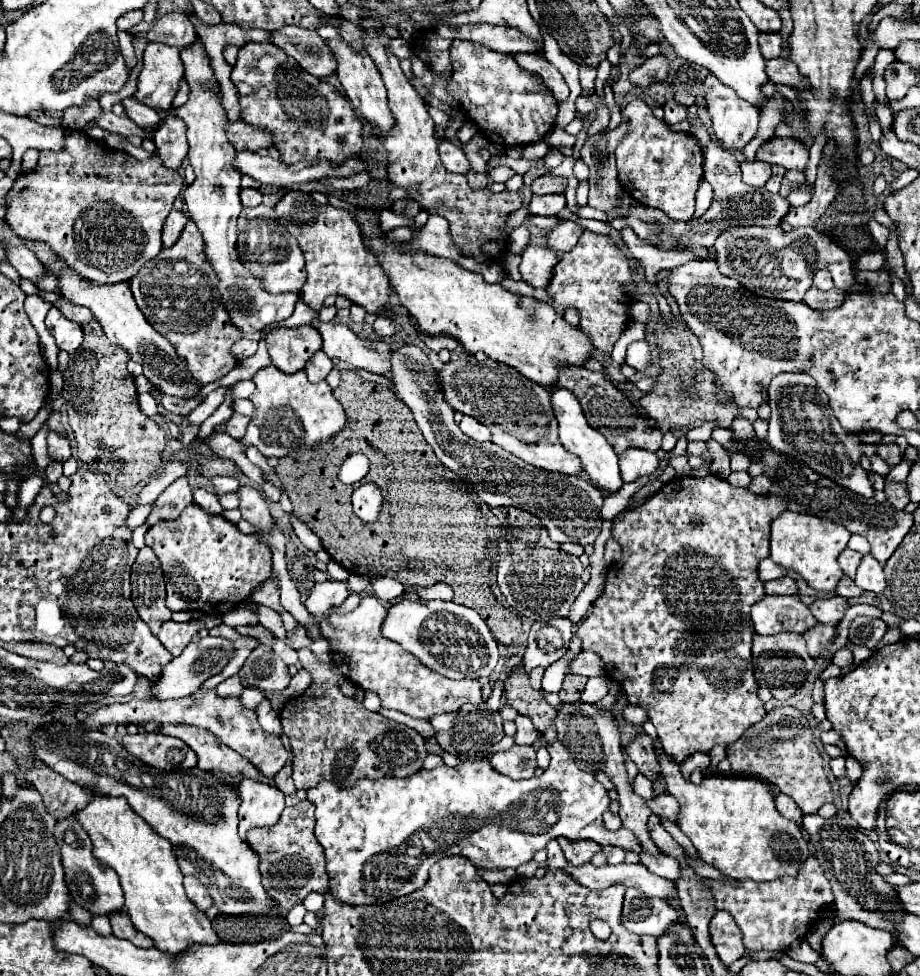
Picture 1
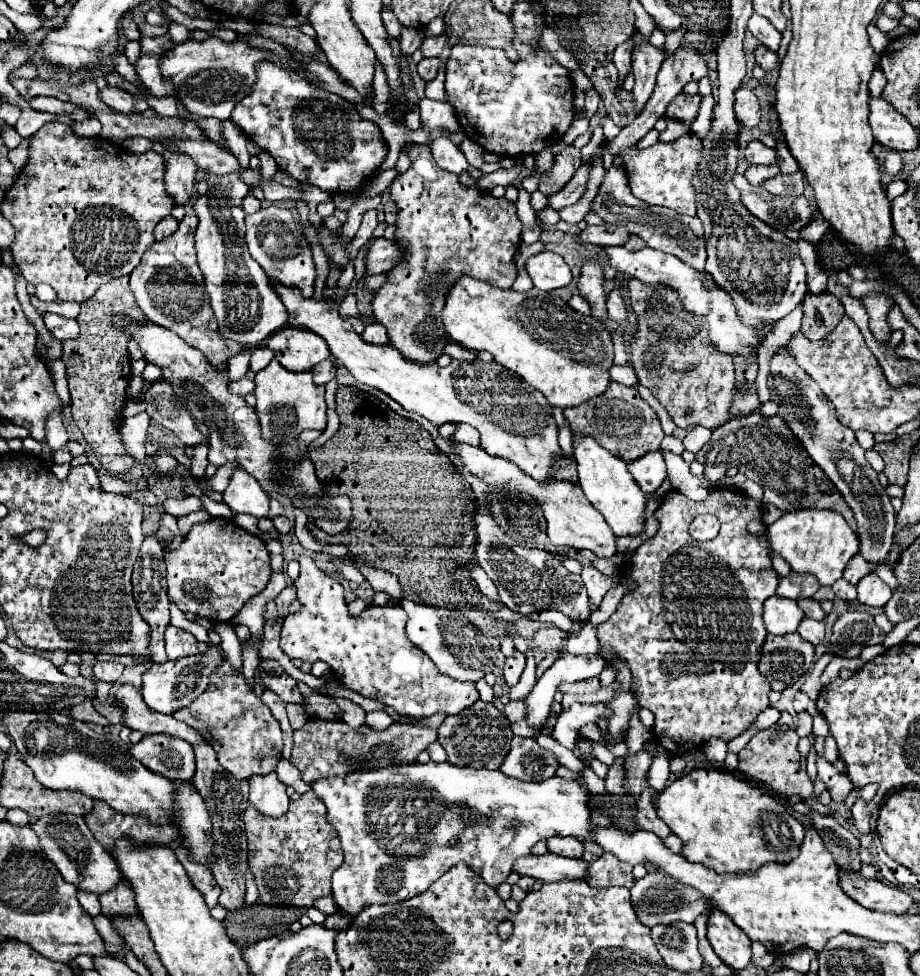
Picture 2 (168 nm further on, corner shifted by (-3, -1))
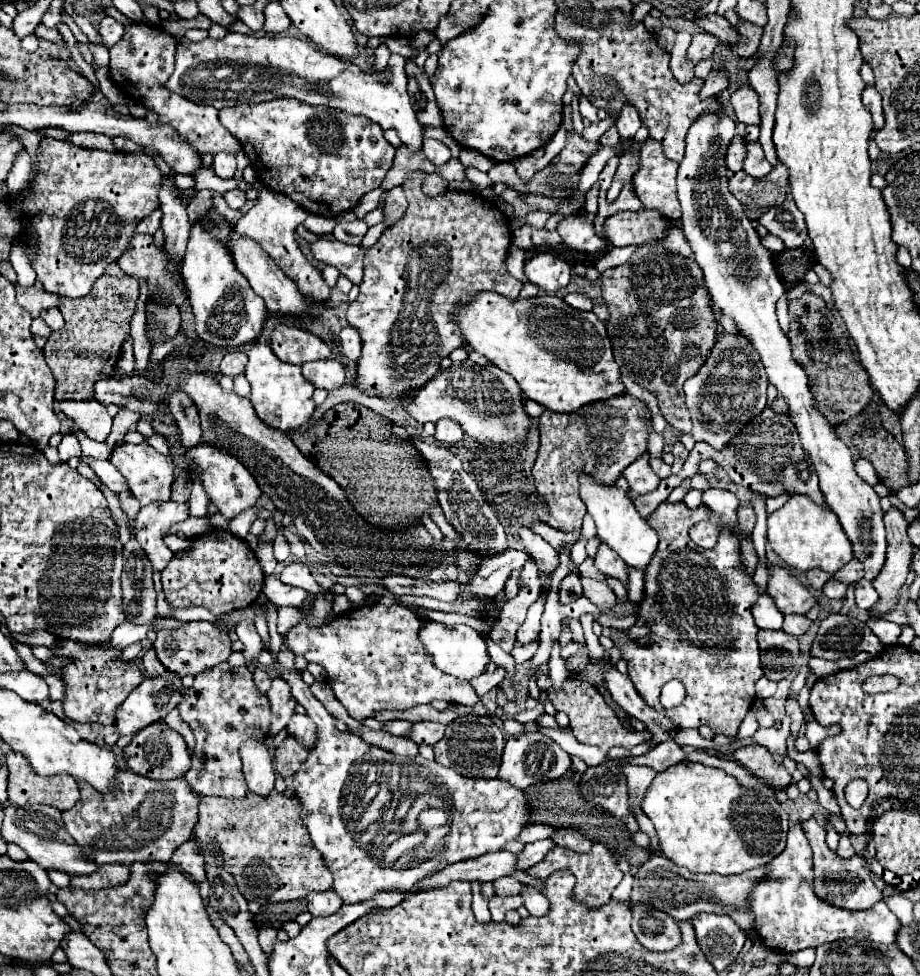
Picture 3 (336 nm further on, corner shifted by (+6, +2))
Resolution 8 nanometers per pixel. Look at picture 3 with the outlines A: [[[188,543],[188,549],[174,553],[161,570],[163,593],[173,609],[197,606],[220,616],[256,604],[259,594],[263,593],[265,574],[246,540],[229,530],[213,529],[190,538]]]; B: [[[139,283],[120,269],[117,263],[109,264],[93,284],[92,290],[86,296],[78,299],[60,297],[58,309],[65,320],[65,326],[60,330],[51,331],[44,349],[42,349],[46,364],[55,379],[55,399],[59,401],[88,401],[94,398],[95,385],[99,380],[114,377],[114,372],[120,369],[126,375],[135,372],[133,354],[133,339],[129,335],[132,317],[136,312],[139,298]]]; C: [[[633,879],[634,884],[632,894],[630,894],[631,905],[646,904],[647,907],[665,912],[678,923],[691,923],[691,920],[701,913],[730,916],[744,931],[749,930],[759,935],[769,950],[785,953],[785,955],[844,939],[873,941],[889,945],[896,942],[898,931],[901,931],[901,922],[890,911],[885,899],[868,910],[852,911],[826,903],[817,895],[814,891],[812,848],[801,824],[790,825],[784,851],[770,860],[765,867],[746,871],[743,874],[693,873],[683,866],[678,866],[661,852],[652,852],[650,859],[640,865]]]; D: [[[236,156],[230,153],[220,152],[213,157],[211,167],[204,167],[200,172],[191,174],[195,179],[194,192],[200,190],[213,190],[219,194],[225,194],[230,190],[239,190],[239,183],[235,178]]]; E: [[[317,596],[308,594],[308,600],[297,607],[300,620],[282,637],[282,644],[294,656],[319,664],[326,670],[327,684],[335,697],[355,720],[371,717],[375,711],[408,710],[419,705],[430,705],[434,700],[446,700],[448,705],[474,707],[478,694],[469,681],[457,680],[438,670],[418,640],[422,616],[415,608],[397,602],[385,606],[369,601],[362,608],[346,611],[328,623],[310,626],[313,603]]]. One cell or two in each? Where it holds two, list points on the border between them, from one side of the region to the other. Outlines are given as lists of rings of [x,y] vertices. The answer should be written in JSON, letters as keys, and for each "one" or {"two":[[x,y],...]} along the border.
{"A":"one","B":{"two":[[129,336],[121,343],[119,357],[115,362],[117,368]]},"C":{"two":[[765,867],[765,874],[752,886],[746,896],[746,908],[753,920],[753,931]]},"D":{"two":[[210,167],[217,175],[224,179],[233,177]]},"E":"one"}

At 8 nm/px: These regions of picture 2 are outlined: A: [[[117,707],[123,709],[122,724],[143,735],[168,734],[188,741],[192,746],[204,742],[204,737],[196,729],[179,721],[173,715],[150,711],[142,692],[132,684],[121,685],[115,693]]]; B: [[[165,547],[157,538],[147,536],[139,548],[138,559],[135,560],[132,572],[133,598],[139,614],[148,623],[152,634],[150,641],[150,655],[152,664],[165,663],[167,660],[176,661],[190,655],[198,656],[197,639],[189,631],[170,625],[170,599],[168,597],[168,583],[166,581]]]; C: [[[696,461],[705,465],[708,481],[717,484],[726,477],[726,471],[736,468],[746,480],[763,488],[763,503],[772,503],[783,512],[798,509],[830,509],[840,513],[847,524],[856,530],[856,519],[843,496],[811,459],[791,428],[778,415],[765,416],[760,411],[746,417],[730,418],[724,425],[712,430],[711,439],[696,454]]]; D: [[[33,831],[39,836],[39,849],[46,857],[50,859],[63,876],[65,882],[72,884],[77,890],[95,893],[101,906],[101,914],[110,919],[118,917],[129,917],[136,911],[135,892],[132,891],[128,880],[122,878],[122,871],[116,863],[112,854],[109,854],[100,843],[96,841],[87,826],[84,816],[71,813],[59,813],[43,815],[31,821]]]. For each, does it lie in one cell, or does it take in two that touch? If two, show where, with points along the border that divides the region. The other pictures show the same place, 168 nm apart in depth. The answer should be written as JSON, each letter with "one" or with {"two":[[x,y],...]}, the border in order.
{"A":"one","B":{"two":[[169,624],[163,631],[163,642],[168,659]]},"C":"one","D":{"two":[[122,878],[111,890],[98,896]]}}

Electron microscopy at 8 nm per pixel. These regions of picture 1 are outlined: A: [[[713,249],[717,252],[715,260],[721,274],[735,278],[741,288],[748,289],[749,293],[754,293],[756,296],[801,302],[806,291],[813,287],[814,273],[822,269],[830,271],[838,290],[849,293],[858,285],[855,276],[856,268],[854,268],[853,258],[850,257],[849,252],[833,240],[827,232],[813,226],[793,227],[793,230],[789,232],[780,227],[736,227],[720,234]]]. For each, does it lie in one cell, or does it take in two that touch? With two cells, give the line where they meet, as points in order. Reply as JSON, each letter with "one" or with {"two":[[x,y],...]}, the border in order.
{"A":"one"}

